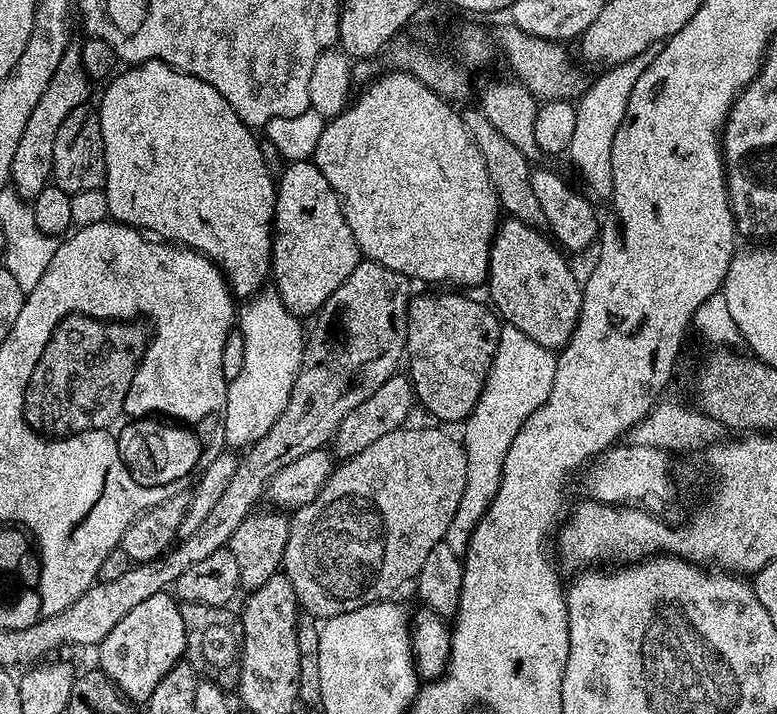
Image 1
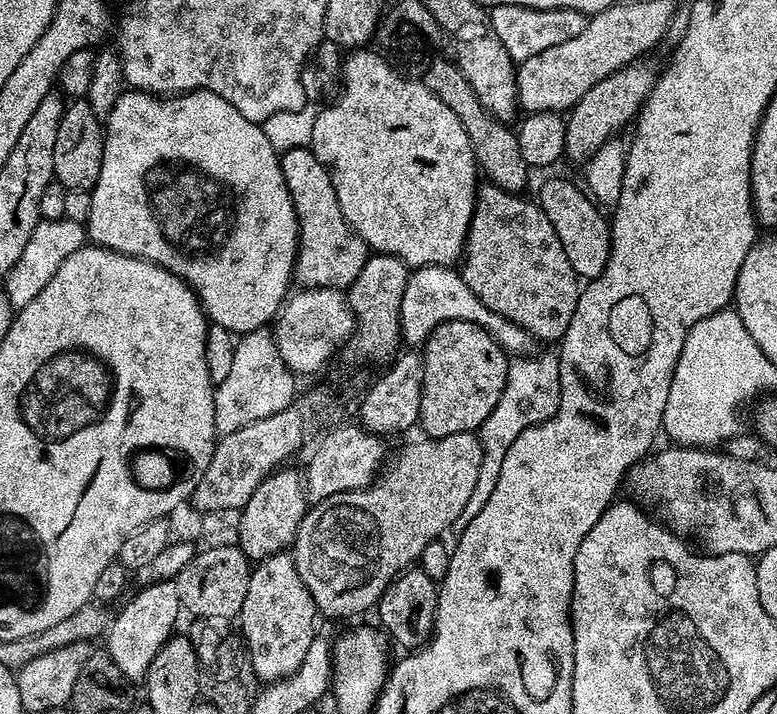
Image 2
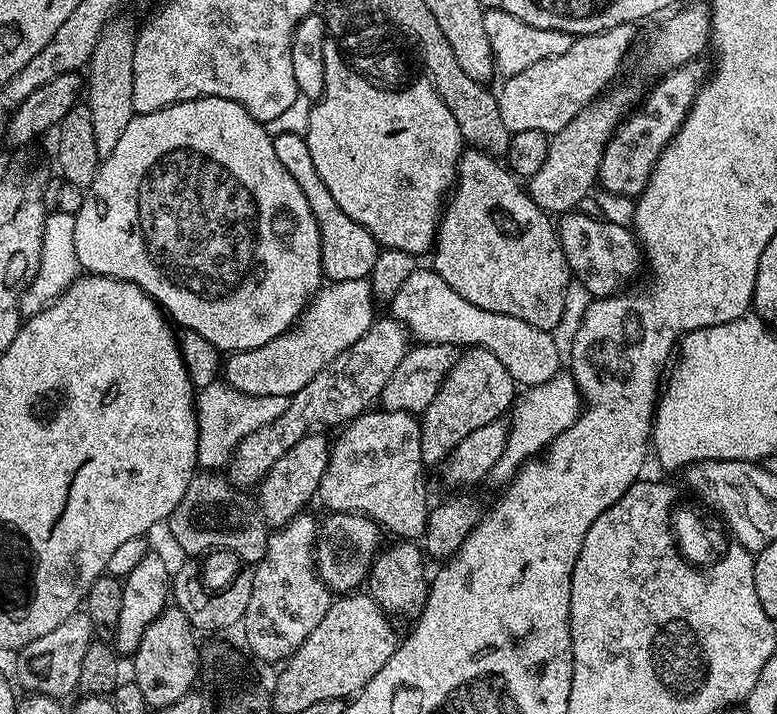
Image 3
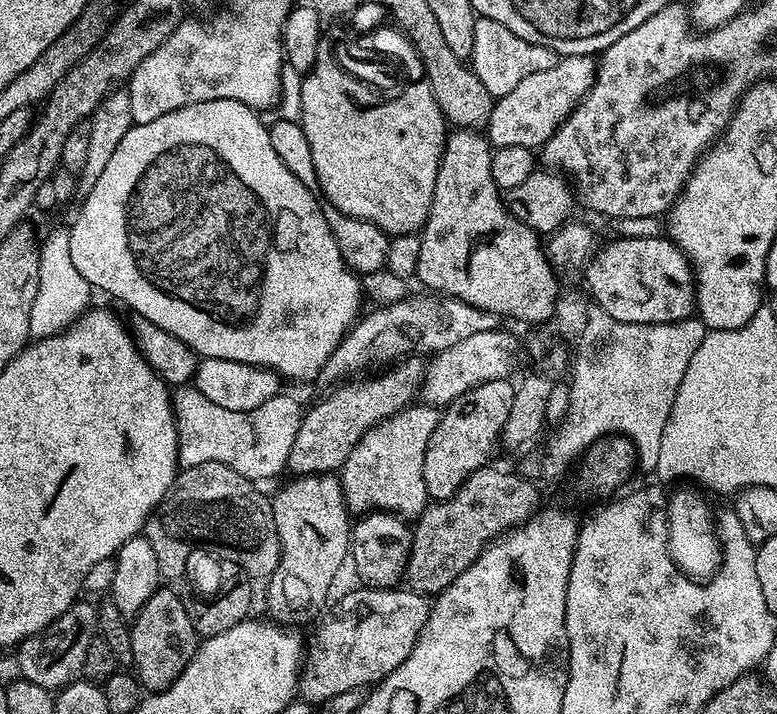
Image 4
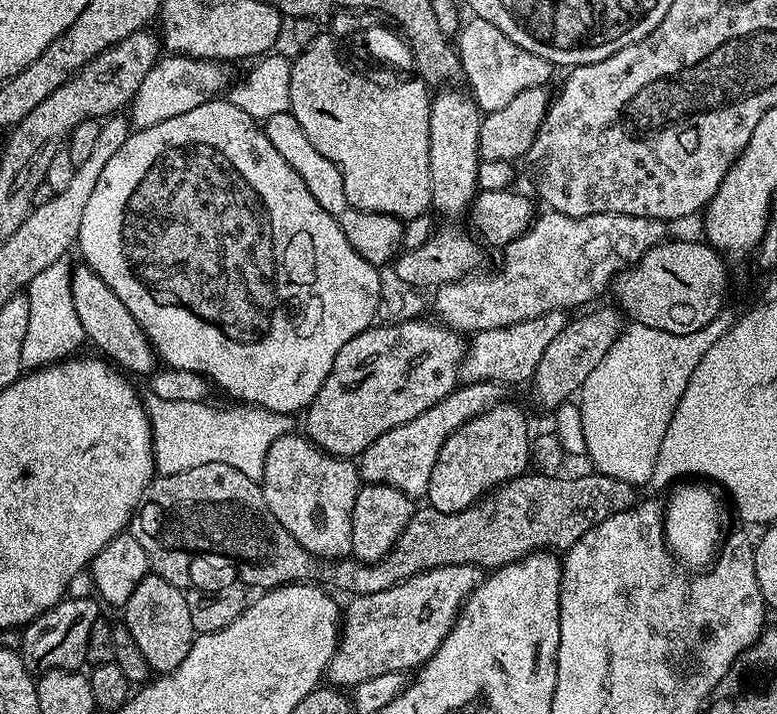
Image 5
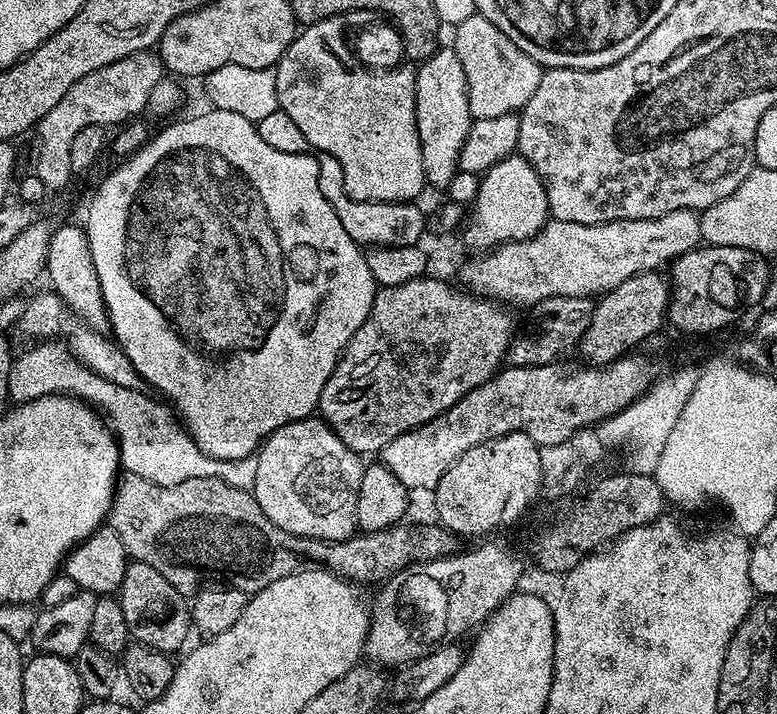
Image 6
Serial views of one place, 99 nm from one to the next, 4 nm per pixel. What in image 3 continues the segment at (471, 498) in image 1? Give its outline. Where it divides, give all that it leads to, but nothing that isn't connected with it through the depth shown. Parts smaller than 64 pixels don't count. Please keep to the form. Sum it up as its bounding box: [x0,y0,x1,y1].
[490,371,582,486]

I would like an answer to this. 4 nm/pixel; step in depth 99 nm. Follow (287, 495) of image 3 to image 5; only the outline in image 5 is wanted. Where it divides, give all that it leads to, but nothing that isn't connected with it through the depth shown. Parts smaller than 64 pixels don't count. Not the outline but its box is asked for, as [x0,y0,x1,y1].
[306,319,466,457]

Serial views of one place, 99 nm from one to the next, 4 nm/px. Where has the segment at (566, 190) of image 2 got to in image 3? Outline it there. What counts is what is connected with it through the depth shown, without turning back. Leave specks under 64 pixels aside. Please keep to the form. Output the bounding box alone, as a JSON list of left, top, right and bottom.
[559,210,642,297]

